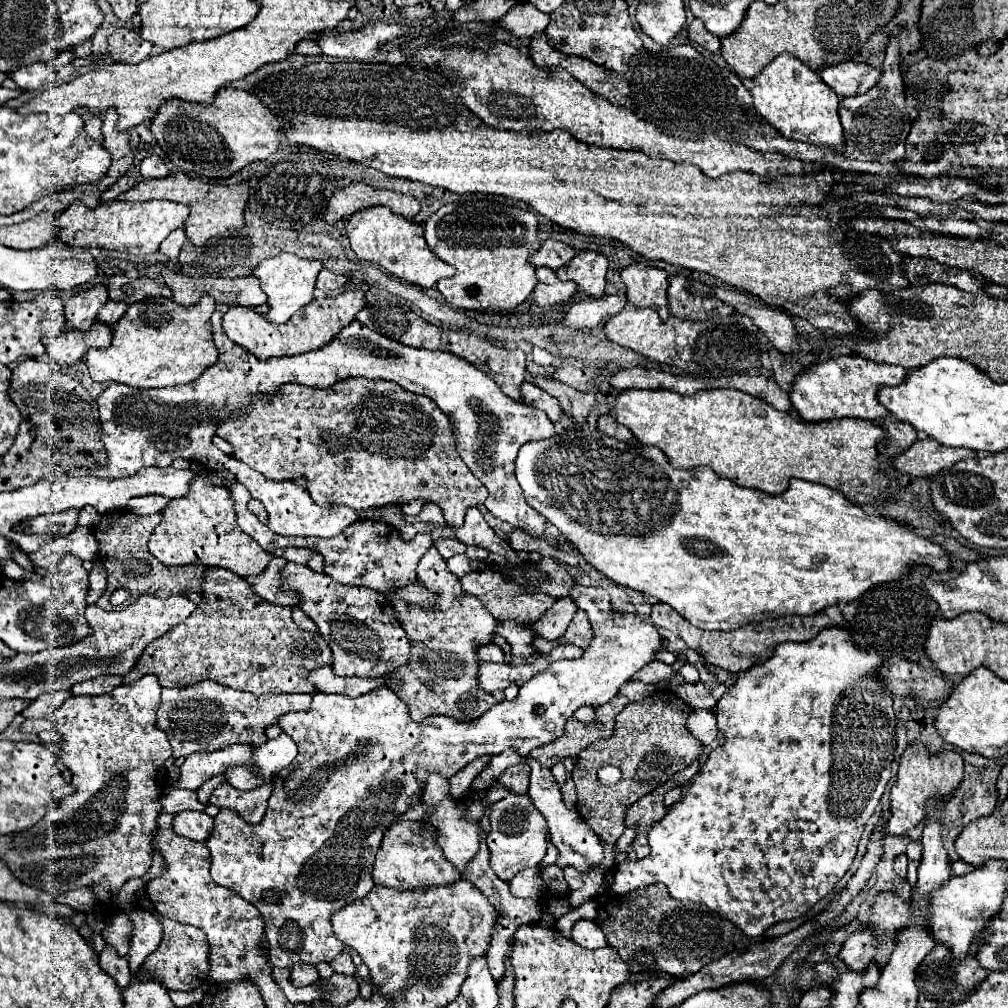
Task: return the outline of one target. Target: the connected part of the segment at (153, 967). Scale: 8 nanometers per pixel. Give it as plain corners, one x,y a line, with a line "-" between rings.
160,917
164,921
164,937
160,947
146,959
144,963
144,971
138,973
140,979
158,979
166,989
172,991
192,991
202,987
208,981
208,939
204,937
204,931
190,927
190,925
182,925
182,923
172,923
164,917

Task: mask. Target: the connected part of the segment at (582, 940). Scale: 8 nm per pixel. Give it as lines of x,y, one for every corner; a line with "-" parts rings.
578,919
572,929
572,941
582,947
602,947
606,943
606,937
594,920

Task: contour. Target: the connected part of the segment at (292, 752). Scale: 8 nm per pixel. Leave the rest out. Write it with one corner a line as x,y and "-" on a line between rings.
282,733
280,737
276,737
272,741
266,741
262,745
252,745
252,765
232,765
232,767
226,767
224,775
226,775
228,783
234,785
236,789
252,791
252,789
258,789
260,785
264,785
264,781
272,781
272,777
278,771
282,771
286,765
290,765
296,759
296,753
298,753
296,743
286,733

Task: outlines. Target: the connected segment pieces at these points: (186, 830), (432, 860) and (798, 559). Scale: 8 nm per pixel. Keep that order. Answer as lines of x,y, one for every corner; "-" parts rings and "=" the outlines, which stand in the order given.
182,811
176,813
174,821
174,831
178,835
184,835
192,841
206,841
212,833
212,817
206,815
204,811
=
400,821
396,825
390,825
376,853
372,871
374,883
382,887
412,891
450,885
462,879
462,873
456,873
456,867
446,857
442,857
444,851
440,849
440,845
436,845
434,835
436,833
432,833
432,825
428,825
428,821
=
566,429
562,433
556,433
556,437
548,437
544,441
528,441
520,447
518,457
516,457
516,479
524,491
526,503
536,509
540,515
546,517
550,525
554,525
566,539
572,543
582,557
600,573
616,581
618,585
636,589
640,593
648,593
656,597
662,603
668,603
672,609
676,609
688,623
700,629
738,629
744,627
752,621
766,621
768,617
786,617
786,615
816,615
824,607
834,605
838,601
854,601
858,599
864,591
868,591
874,585
888,583
888,581
898,581
908,573
910,565
928,565
934,571
942,571
950,567
948,555
930,539
918,537
900,523
878,517
878,515
868,515
862,507
850,503
840,491
832,491
824,485
802,481
802,479
792,479
788,489
780,495
770,495
758,489
742,487
736,485
730,479
718,477
710,467
694,467
694,469
674,469
668,461
666,455
658,447
648,447
640,443
626,443
618,441
600,429

